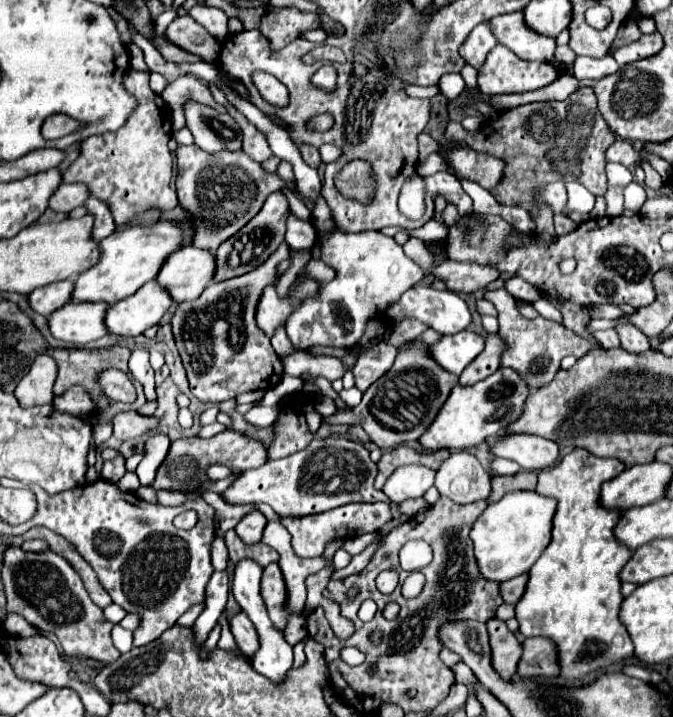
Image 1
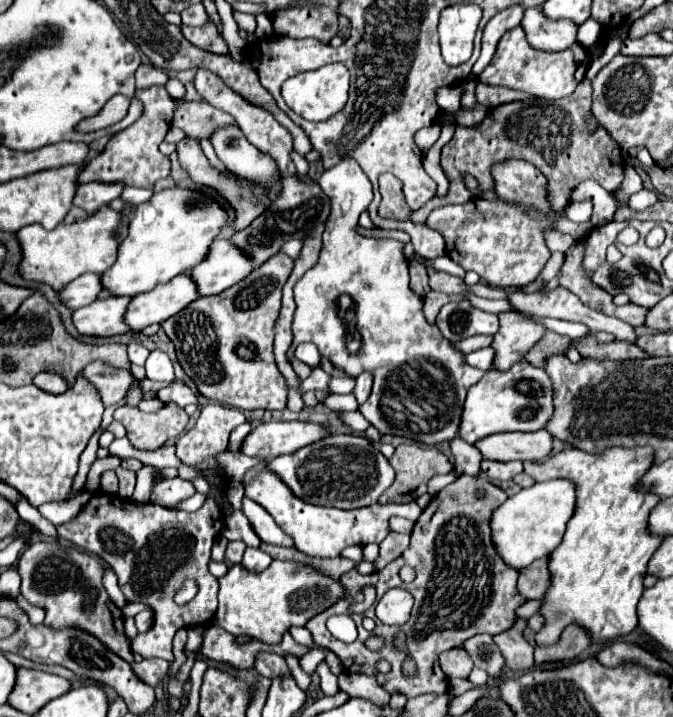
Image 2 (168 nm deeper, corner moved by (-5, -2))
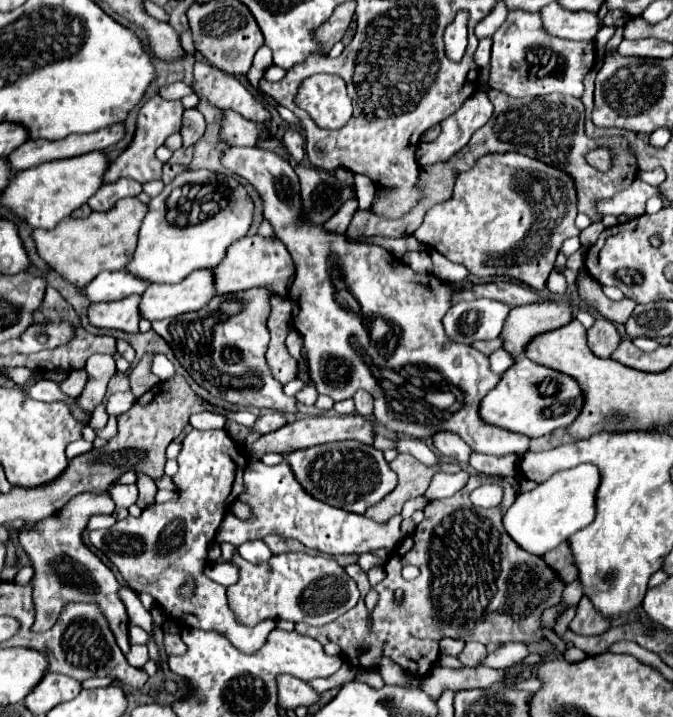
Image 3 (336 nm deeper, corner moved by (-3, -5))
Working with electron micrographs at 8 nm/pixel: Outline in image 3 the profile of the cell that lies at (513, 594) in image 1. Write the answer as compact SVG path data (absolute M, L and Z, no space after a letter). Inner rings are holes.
M564 542L564 544L560 544L558 548L550 550L550 552L544 554L542 558L548 562L548 566L552 566L552 570L556 570L556 574L560 574L560 578L564 578L564 584L566 584L566 586L576 580L576 568L572 566L568 542Z

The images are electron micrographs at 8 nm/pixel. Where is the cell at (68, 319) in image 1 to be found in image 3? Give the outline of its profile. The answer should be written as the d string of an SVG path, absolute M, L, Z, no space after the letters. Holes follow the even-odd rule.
M132 294L116 302L100 302L88 308L88 320L96 328L112 328L122 332L138 332L138 302L140 296Z

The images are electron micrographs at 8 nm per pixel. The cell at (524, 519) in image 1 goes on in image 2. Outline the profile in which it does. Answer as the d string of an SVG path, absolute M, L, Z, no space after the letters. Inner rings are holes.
M554 479L536 483L520 493L508 497L494 513L492 513L492 539L498 547L498 555L510 567L524 569L532 561L542 555L550 555L562 541L566 523L574 515L576 509L576 487L570 479Z

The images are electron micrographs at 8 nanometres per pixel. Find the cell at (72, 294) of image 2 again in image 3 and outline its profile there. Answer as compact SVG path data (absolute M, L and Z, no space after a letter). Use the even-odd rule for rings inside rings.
M120 270L120 272L102 272L96 276L86 288L82 288L82 296L90 302L112 302L126 298L130 294L142 294L148 282Z

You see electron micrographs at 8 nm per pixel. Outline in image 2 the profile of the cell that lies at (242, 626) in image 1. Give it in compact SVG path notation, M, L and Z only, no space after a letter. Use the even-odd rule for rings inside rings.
M262 653L256 659L256 671L264 675L266 679L276 679L276 677L288 677L290 669L286 661L280 655L274 653Z

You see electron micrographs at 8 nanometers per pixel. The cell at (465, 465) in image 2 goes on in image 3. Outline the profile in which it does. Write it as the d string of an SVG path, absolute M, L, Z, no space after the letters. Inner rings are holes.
M438 432L438 434L434 434L434 446L442 452L442 456L458 462L460 466L468 466L472 450L456 434L452 434L452 432Z

